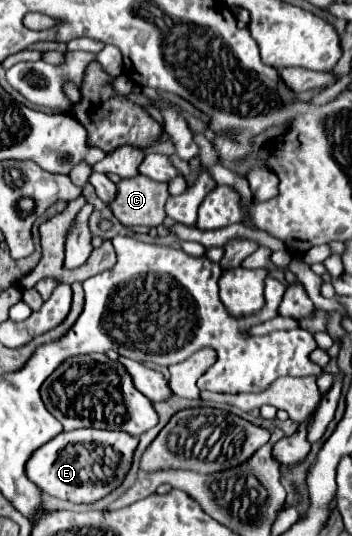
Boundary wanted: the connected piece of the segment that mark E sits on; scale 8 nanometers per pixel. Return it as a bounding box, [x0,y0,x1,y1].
[26,428,136,504]

